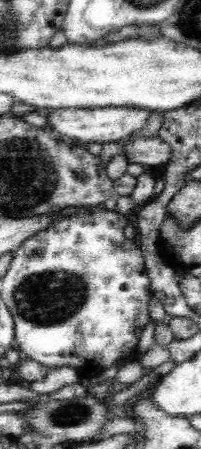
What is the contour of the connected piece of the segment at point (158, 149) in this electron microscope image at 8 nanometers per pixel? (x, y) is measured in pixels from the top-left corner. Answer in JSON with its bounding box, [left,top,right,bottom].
[123,136,172,169]

